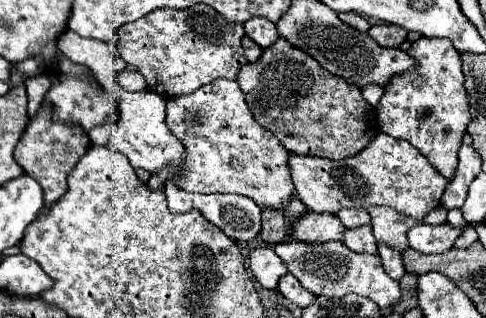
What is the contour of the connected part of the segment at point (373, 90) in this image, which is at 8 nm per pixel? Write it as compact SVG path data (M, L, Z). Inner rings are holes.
M368 85L368 87L362 87L362 95L364 95L364 99L370 103L370 105L376 105L378 103L378 99L382 97L382 87L380 85Z

